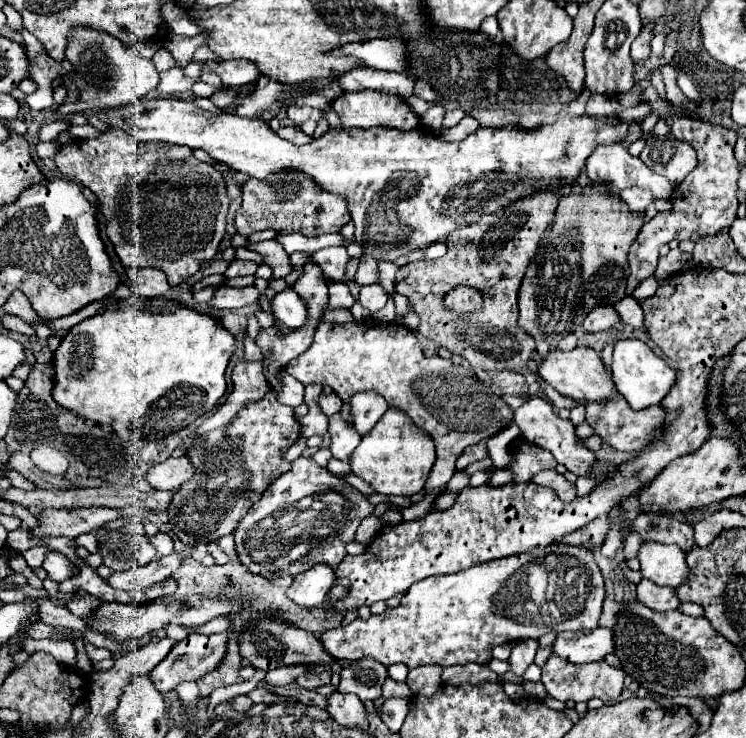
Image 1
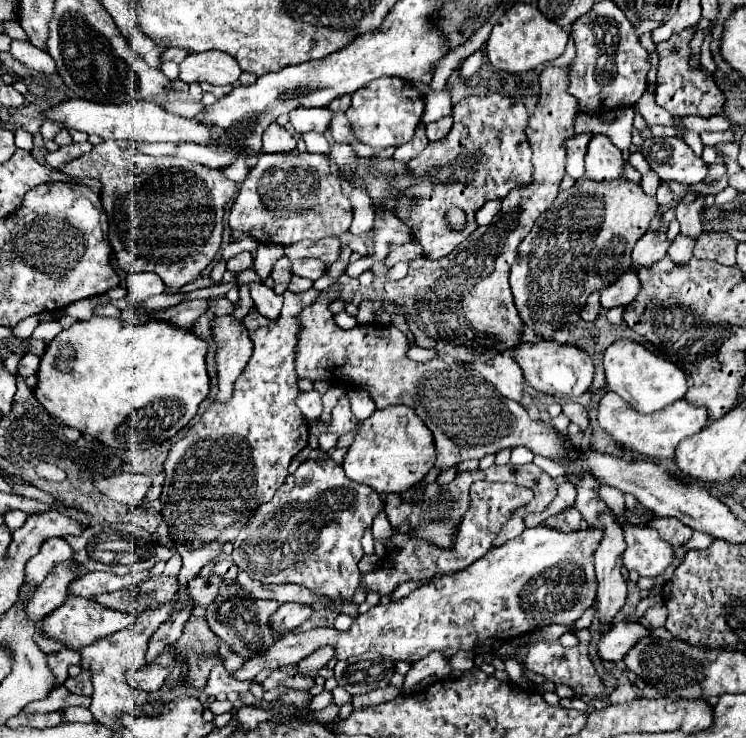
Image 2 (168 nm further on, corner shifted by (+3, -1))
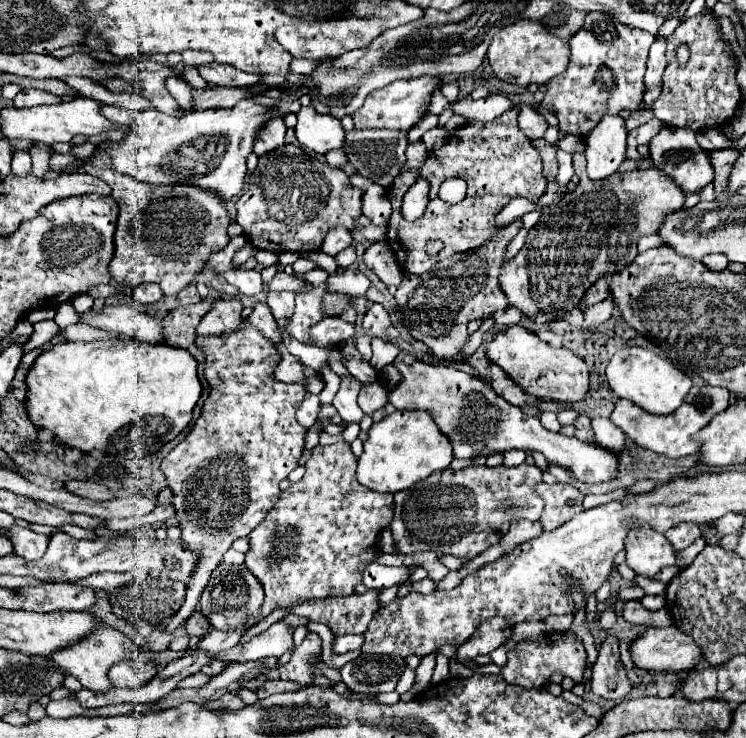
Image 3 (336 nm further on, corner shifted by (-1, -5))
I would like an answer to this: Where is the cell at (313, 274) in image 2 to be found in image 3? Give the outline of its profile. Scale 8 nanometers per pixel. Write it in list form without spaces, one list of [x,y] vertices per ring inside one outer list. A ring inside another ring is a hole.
[[[278,271],[276,277],[268,283],[268,291],[296,291],[296,289],[300,289],[304,285],[306,285],[306,281],[296,277],[294,273]]]

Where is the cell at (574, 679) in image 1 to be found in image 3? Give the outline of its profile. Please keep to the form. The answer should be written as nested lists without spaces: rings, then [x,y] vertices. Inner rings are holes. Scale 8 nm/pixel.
[[[552,633],[552,639],[540,639],[534,643],[524,643],[524,639],[516,641],[516,645],[508,651],[508,661],[502,667],[500,675],[510,685],[518,685],[524,689],[540,689],[556,671],[564,673],[574,681],[582,681],[584,669],[586,669],[586,651],[582,639],[566,633]]]

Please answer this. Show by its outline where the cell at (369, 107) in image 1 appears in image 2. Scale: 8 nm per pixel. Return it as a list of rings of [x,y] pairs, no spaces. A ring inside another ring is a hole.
[[[382,77],[374,83],[368,83],[366,87],[360,87],[352,95],[352,105],[346,111],[350,125],[352,125],[352,137],[358,143],[370,145],[376,151],[386,147],[400,147],[408,143],[414,135],[414,129],[420,123],[424,109],[422,95],[412,87],[412,83],[404,83],[402,79],[390,79]]]

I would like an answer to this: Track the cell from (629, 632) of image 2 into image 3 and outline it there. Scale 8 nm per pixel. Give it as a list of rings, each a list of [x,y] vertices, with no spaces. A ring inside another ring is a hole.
[[[674,625],[668,629],[652,627],[632,643],[634,665],[646,671],[694,671],[702,661],[702,651]]]

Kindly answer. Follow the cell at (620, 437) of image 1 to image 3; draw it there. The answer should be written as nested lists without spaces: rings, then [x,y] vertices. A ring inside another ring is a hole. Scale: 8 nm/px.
[[[704,385],[704,387],[692,387],[690,393],[686,395],[684,403],[670,415],[652,415],[642,411],[642,407],[638,407],[636,403],[630,403],[628,399],[620,399],[610,415],[612,423],[618,425],[638,447],[642,449],[650,449],[654,453],[678,459],[678,457],[686,457],[692,453],[698,453],[700,449],[700,441],[696,441],[692,435],[698,433],[702,427],[706,427],[714,415],[722,413],[728,405],[730,405],[730,391],[722,389],[722,387],[712,387],[712,385]]]

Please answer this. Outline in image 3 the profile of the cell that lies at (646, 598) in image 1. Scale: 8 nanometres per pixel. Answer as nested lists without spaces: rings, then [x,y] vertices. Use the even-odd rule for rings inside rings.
[[[665,594],[660,595],[645,595],[641,599],[642,605],[650,611],[659,610],[658,608],[663,608],[666,606],[667,601]]]

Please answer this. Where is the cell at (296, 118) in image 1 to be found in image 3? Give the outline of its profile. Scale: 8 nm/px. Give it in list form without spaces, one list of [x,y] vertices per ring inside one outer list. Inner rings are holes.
[[[306,105],[298,111],[296,123],[296,139],[312,149],[318,155],[326,155],[332,149],[344,147],[344,129],[338,119],[318,113],[314,105]]]

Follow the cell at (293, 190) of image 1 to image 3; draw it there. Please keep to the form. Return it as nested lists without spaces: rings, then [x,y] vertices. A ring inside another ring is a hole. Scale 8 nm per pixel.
[[[282,145],[276,149],[278,151],[270,151],[258,159],[258,167],[250,175],[248,191],[244,191],[242,197],[236,201],[236,207],[238,207],[236,223],[244,229],[246,239],[256,249],[268,249],[274,253],[318,251],[328,229],[336,227],[336,225],[342,225],[348,231],[360,227],[362,235],[370,241],[384,241],[386,239],[386,227],[362,225],[362,193],[350,185],[350,179],[342,169],[336,169],[330,165],[320,165],[318,161],[310,161],[310,159],[308,161],[296,159],[294,155],[296,155],[296,149],[300,149],[300,147],[294,147],[294,145]]]

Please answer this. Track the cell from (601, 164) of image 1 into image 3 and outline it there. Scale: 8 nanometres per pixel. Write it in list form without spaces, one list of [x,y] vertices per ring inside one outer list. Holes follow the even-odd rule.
[[[620,115],[602,117],[598,127],[584,139],[584,155],[588,159],[586,173],[590,179],[606,179],[618,171],[626,159],[626,137],[628,131]]]

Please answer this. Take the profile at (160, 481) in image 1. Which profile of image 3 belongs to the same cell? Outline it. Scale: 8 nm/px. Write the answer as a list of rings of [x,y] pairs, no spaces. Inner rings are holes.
[[[66,481],[64,489],[70,491],[70,493],[74,493],[74,495],[78,495],[78,497],[92,499],[92,501],[114,499],[114,495],[112,495],[110,489],[106,489],[100,483],[92,483],[92,481]]]

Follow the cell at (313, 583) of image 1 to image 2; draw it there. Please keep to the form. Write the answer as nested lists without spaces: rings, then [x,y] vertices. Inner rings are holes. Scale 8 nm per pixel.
[[[284,603],[280,605],[280,609],[274,613],[272,619],[272,627],[278,633],[286,633],[286,631],[294,631],[296,627],[300,627],[310,615],[312,615],[312,607],[304,605],[304,603]]]

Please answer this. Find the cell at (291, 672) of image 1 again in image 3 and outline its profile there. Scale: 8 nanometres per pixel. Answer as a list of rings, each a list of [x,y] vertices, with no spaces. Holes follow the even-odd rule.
[[[342,635],[336,637],[334,641],[334,651],[336,653],[348,653],[348,651],[356,651],[360,649],[364,643],[364,635]]]

